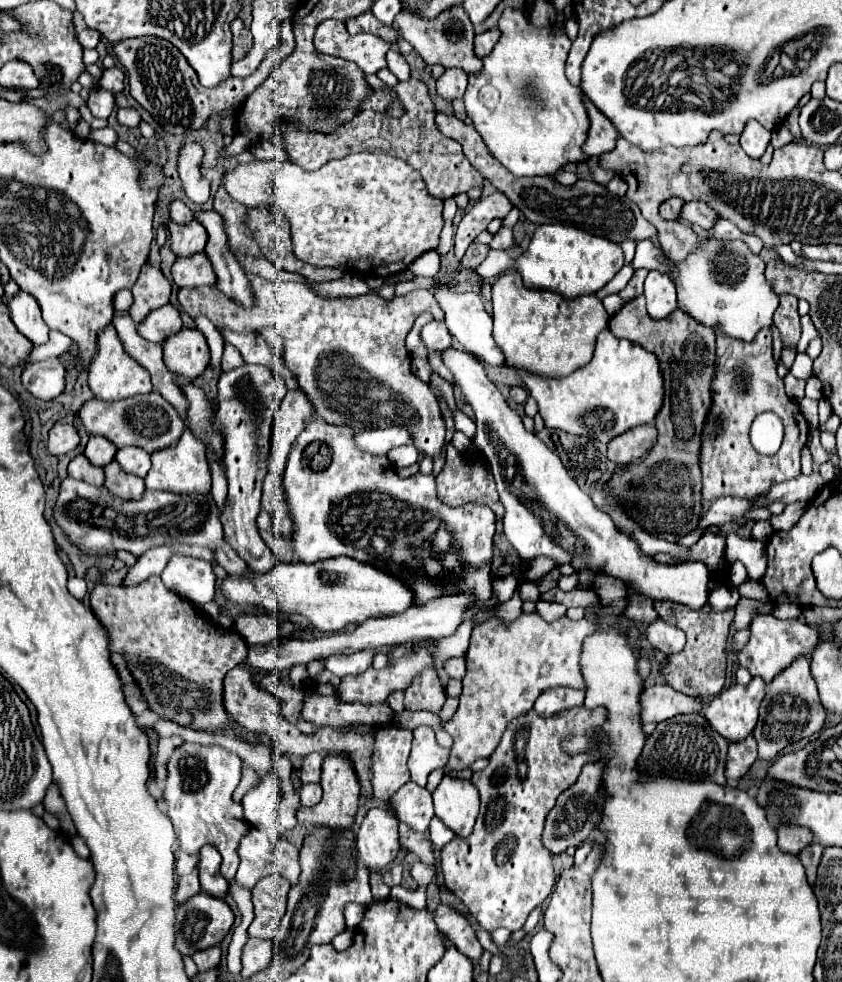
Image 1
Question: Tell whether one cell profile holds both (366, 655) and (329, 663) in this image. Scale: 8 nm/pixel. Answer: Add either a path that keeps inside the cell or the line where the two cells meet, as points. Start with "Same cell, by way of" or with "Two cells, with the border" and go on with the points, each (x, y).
Same cell, by way of (347, 665)

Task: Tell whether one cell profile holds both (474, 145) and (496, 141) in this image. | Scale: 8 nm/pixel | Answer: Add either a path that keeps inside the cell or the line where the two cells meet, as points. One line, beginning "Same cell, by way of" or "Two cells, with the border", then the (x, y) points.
Two cells, with the border (473, 124), (480, 133), (480, 136), (482, 136), (482, 140), (486, 143), (492, 156), (512, 172), (514, 176), (543, 176), (557, 173)

